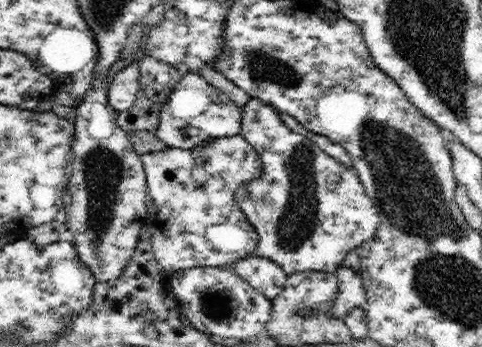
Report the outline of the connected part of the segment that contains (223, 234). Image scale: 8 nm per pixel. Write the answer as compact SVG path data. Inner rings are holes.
M241 134L216 138L190 150L168 147L141 157L148 196L158 208L150 230L152 253L165 271L172 274L199 266L219 266L228 269L238 259L255 254L258 244L257 230L236 204L234 193L242 183L258 177L263 166L258 153Z

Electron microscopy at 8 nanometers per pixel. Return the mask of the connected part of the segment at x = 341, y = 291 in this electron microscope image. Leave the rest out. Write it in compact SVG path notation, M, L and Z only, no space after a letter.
M340 266L336 270L338 281L338 298L334 300L330 315L336 319L342 319L359 307L367 307L367 293L363 285L362 277L355 270L346 266Z

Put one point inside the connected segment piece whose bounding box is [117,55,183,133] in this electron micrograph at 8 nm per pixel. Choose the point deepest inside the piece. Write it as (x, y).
(157, 79)

